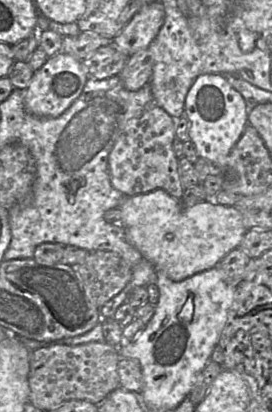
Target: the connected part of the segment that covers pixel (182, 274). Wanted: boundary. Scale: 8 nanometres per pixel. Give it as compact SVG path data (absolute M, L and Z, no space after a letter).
M162 189L124 197L118 209L121 214L120 225L127 240L154 266L156 272L163 273L170 280L177 282L219 265L230 251L240 246L248 230L242 214L234 207L221 205L213 198L187 206Z

